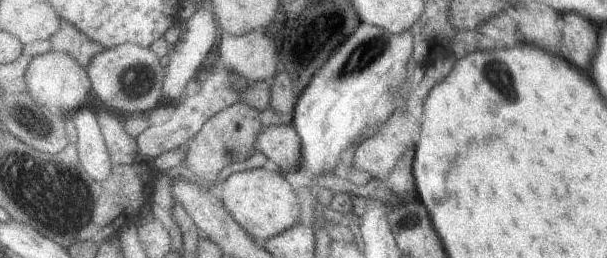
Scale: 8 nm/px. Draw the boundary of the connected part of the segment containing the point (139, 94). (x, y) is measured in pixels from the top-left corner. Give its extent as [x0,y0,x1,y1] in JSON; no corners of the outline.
[87,43,167,115]

